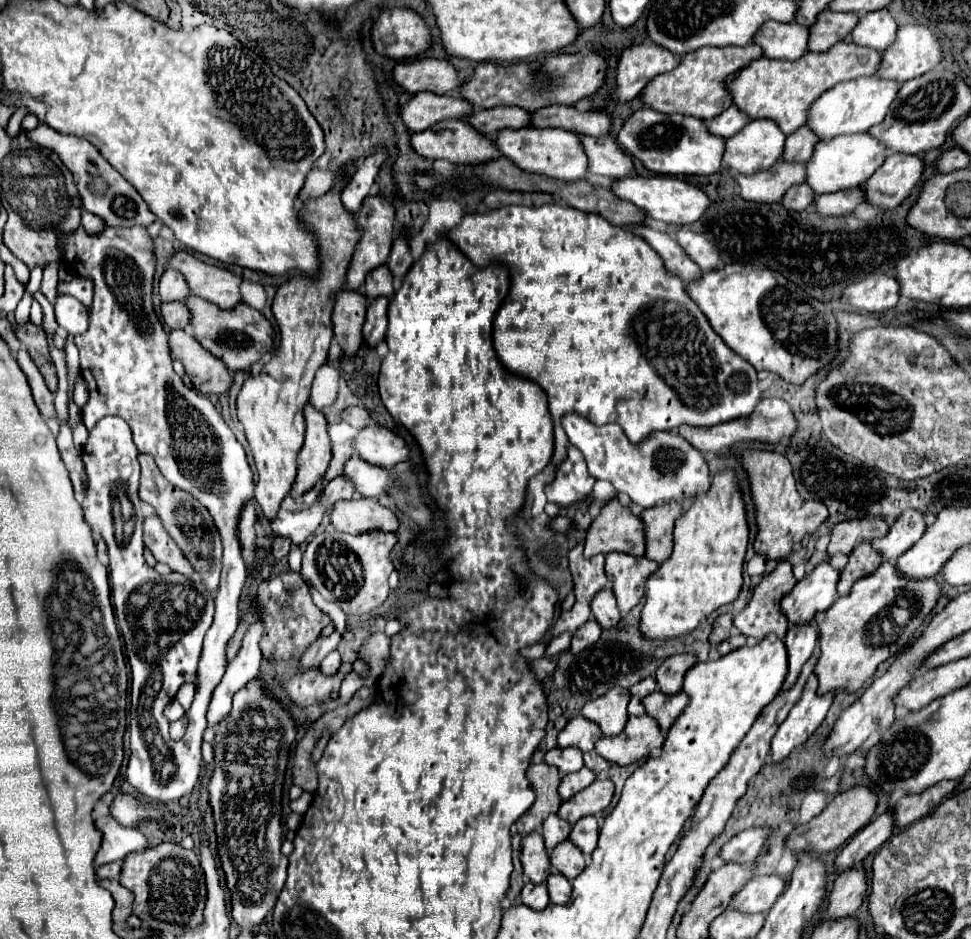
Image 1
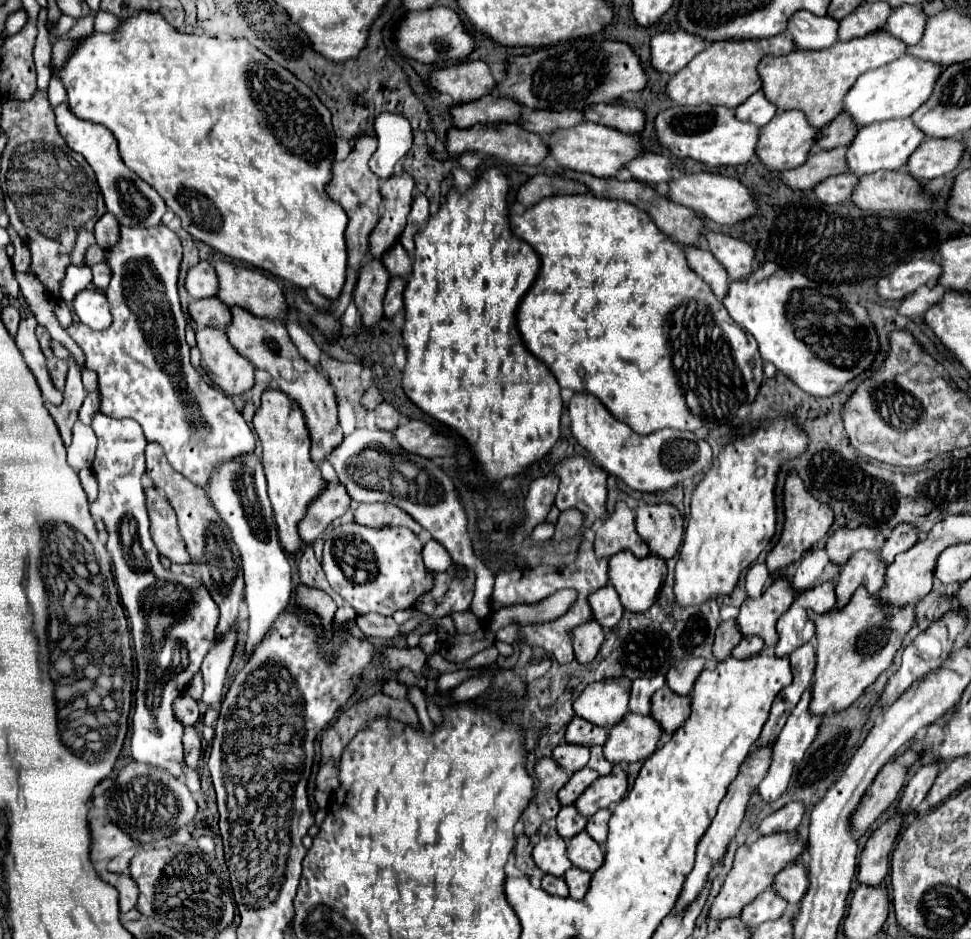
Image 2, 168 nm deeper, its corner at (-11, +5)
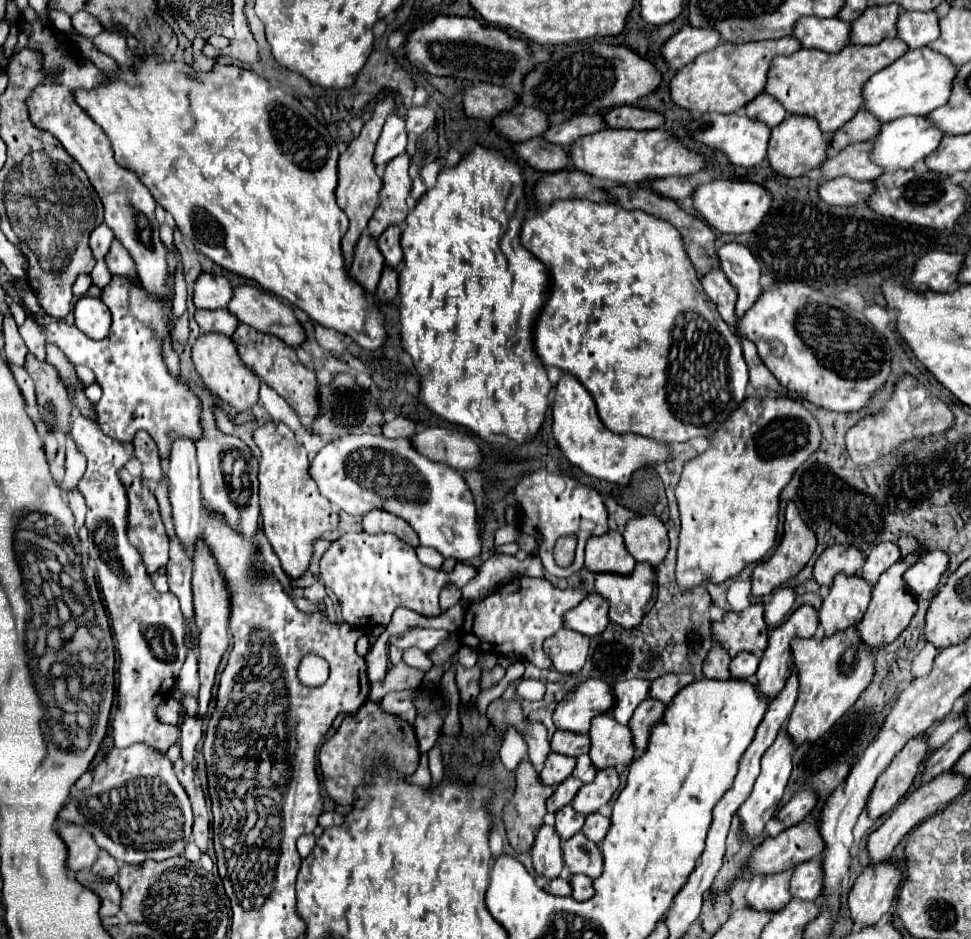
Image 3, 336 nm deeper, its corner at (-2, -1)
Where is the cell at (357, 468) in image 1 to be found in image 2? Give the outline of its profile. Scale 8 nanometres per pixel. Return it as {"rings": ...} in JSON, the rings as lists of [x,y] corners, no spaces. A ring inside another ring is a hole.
{"rings":[[[359,428],[345,436],[339,446],[329,454],[329,462],[335,468],[339,480],[351,494],[355,502],[391,502],[413,516],[431,536],[447,548],[455,564],[461,564],[475,572],[475,596],[471,602],[471,612],[477,618],[489,614],[489,598],[495,586],[495,574],[473,554],[471,534],[467,530],[465,506],[457,494],[453,480],[429,458],[419,454],[409,454],[407,450],[385,450],[383,438],[395,438],[387,430]]]}

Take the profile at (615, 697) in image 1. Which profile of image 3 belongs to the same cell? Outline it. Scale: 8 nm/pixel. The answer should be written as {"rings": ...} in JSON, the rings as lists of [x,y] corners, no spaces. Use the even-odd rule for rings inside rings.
{"rings":[[[586,680],[570,690],[554,710],[554,724],[560,730],[586,734],[590,722],[598,714],[614,708],[614,690],[602,680]]]}

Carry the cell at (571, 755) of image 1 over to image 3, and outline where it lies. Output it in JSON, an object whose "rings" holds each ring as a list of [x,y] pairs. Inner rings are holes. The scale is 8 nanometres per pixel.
{"rings":[[[550,752],[546,758],[546,764],[544,764],[544,770],[540,772],[540,780],[548,786],[558,786],[572,774],[574,764],[576,764],[576,758],[558,756],[558,754]]]}

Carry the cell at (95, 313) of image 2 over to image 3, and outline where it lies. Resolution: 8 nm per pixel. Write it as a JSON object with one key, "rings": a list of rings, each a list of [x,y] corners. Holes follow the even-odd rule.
{"rings":[[[82,296],[74,304],[74,318],[76,326],[90,338],[102,340],[108,336],[110,330],[110,310],[98,298]]]}

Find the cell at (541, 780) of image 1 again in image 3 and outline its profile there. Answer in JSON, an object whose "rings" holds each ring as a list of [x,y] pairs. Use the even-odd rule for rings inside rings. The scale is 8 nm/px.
{"rings":[[[522,760],[520,766],[516,768],[516,794],[512,800],[504,806],[504,824],[508,830],[508,842],[514,848],[514,852],[528,852],[534,844],[534,838],[538,834],[538,828],[544,824],[544,814],[546,814],[546,800],[554,788],[542,784],[538,772],[534,770],[530,760]]]}

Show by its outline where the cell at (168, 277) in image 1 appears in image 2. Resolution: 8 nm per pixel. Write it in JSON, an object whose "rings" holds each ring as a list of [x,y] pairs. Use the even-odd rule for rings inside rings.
{"rings":[[[199,262],[197,266],[189,268],[185,278],[187,292],[193,298],[213,298],[219,290],[219,280],[215,274],[215,268],[209,262]]]}

